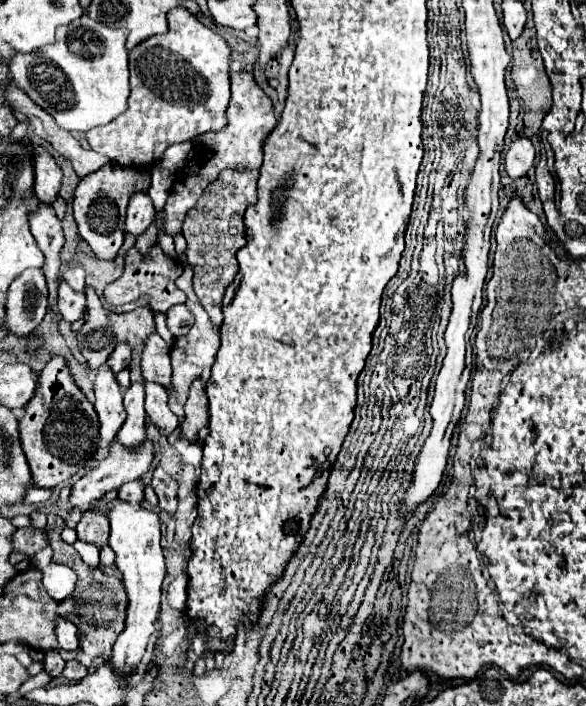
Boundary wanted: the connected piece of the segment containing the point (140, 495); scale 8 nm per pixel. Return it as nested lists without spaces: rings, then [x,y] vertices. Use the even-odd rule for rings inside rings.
[[[142,481],[126,483],[124,487],[118,489],[118,499],[128,501],[128,503],[142,503],[144,501],[144,483]]]

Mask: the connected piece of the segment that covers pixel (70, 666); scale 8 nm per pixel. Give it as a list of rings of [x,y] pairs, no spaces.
[[[68,661],[66,663],[66,667],[64,667],[64,677],[66,679],[72,679],[72,681],[80,681],[80,679],[84,679],[86,677],[86,667],[82,665],[82,663],[78,663],[78,661]]]

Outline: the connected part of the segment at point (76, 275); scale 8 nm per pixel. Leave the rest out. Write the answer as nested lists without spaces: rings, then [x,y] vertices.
[[[72,267],[64,273],[64,279],[68,281],[68,285],[76,291],[84,289],[84,269],[82,267]]]

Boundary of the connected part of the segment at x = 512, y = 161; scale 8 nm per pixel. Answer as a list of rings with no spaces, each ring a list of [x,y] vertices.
[[[520,137],[516,141],[510,143],[510,149],[506,153],[506,171],[512,179],[518,179],[518,177],[524,177],[528,173],[528,169],[532,167],[532,161],[534,161],[534,147],[530,143],[530,139],[526,137]]]

